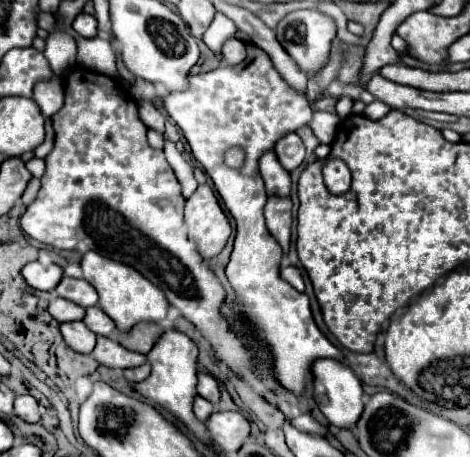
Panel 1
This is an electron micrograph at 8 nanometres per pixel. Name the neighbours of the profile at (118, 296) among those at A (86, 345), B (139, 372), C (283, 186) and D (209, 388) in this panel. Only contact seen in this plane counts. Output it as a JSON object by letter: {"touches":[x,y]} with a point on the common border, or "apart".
{"A":"apart","B":"apart","C":"apart","D":"apart"}

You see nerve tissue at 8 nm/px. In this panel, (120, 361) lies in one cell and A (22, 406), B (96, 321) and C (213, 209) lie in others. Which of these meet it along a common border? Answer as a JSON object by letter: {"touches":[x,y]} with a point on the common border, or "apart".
{"A":"apart","B":{"touches":[105,336]},"C":"apart"}

